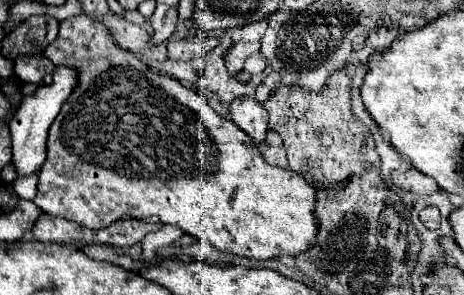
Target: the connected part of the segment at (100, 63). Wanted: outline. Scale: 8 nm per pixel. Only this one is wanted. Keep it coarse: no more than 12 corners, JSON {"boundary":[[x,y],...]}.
{"boundary":[[87,16],[33,200],[269,260],[315,188]]}

